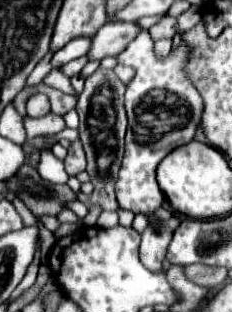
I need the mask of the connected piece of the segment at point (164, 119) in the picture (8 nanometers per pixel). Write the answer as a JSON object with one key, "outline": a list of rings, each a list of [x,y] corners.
{"outline":[[[141,30],[129,42],[129,46],[117,54],[117,64],[131,66],[135,70],[135,76],[125,90],[125,110],[129,126],[125,138],[125,158],[119,170],[115,192],[121,208],[131,210],[135,214],[145,212],[149,216],[149,222],[157,222],[153,210],[159,208],[165,200],[155,178],[159,162],[177,146],[191,142],[201,124],[203,98],[185,74],[189,54],[191,46],[185,40],[179,40],[179,44],[169,52],[169,56],[159,58],[147,30]]]}

